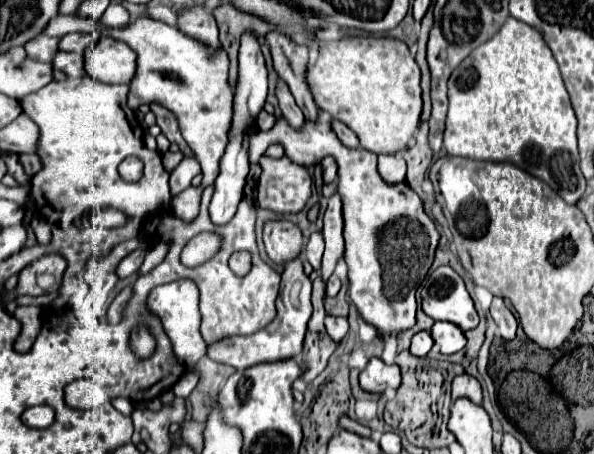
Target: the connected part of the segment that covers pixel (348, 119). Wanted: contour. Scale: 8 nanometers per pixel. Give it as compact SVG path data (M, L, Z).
M345 37L339 41L323 41L319 45L319 55L313 65L307 67L305 81L309 83L311 95L319 109L327 111L333 119L343 121L361 141L361 147L371 153L397 153L407 147L407 141L419 129L421 115L421 87L419 87L419 67L415 65L409 47L393 37Z

